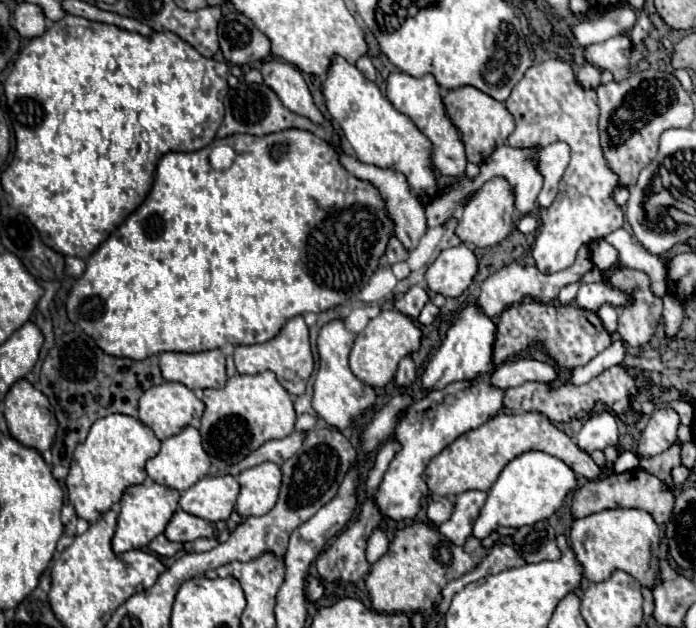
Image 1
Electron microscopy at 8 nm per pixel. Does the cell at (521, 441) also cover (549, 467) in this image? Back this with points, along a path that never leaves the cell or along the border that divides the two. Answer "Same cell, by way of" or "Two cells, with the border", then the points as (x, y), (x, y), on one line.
Two cells, with the border (487, 493), (498, 479), (500, 472), (514, 458), (532, 450), (545, 452), (550, 454), (550, 456), (559, 458), (572, 468), (579, 479)

